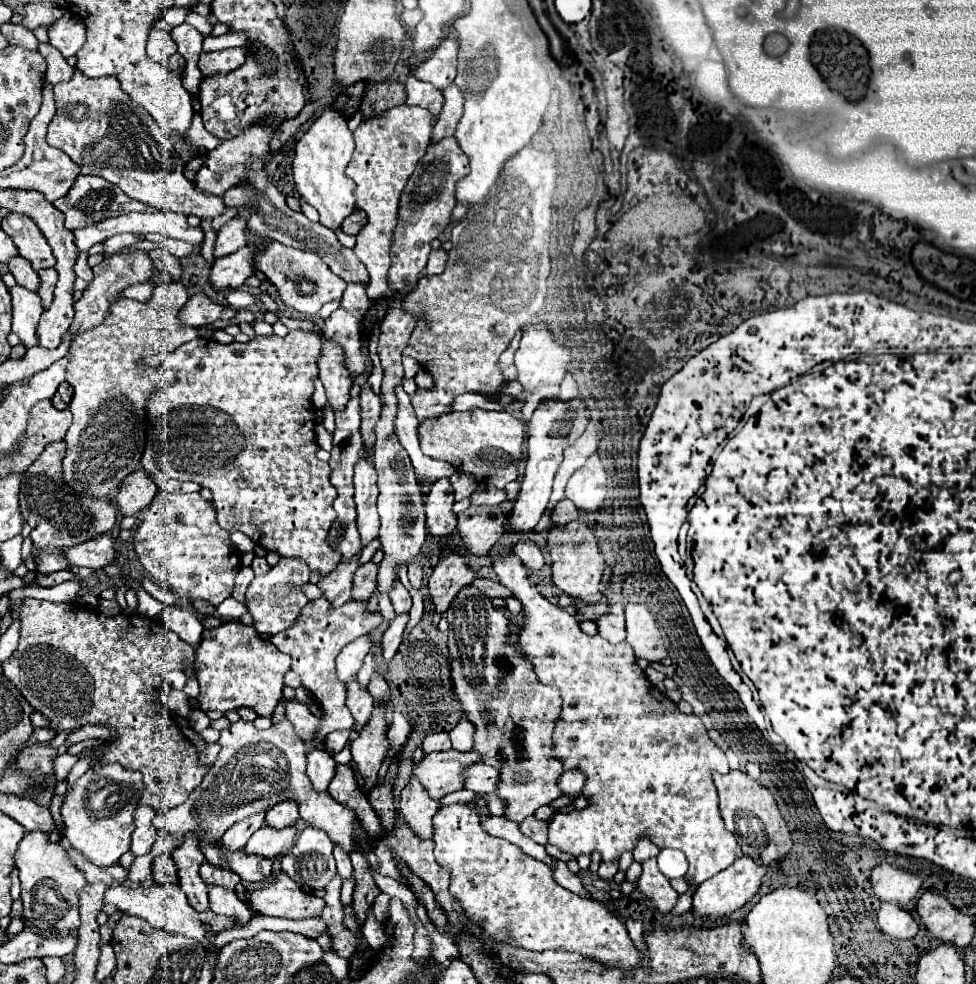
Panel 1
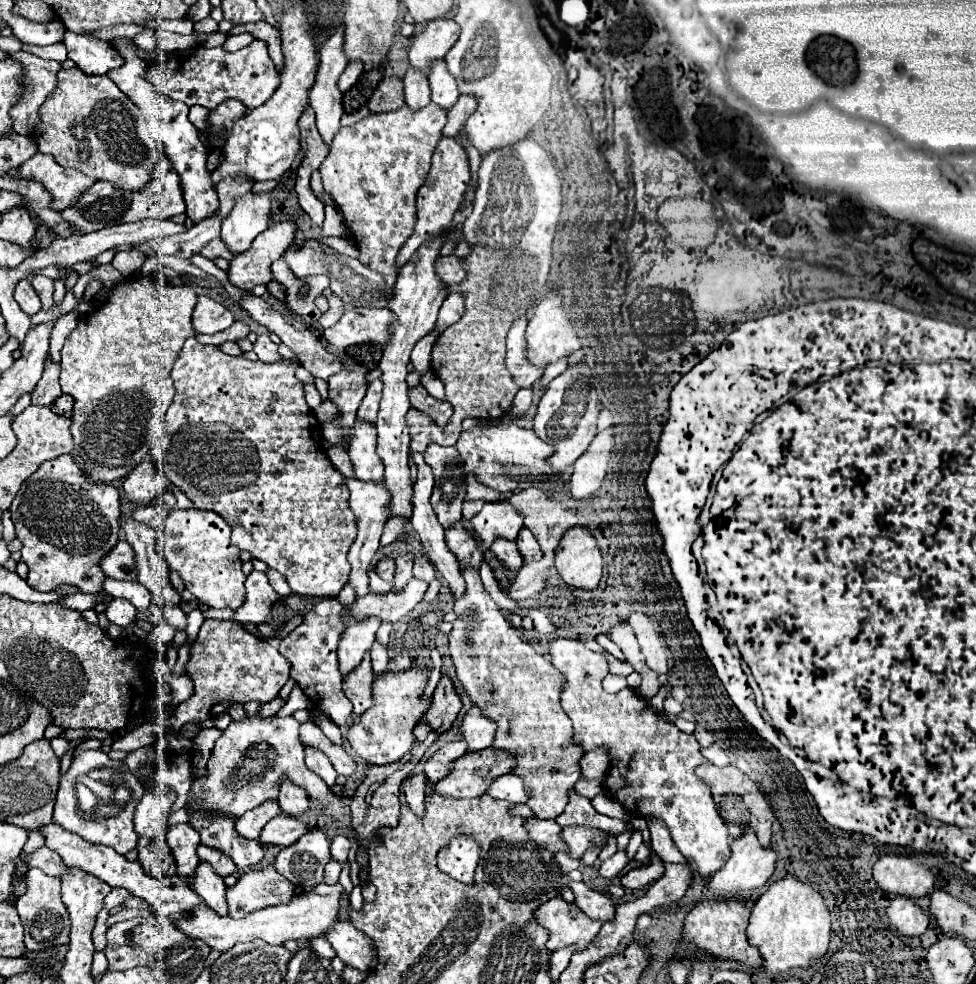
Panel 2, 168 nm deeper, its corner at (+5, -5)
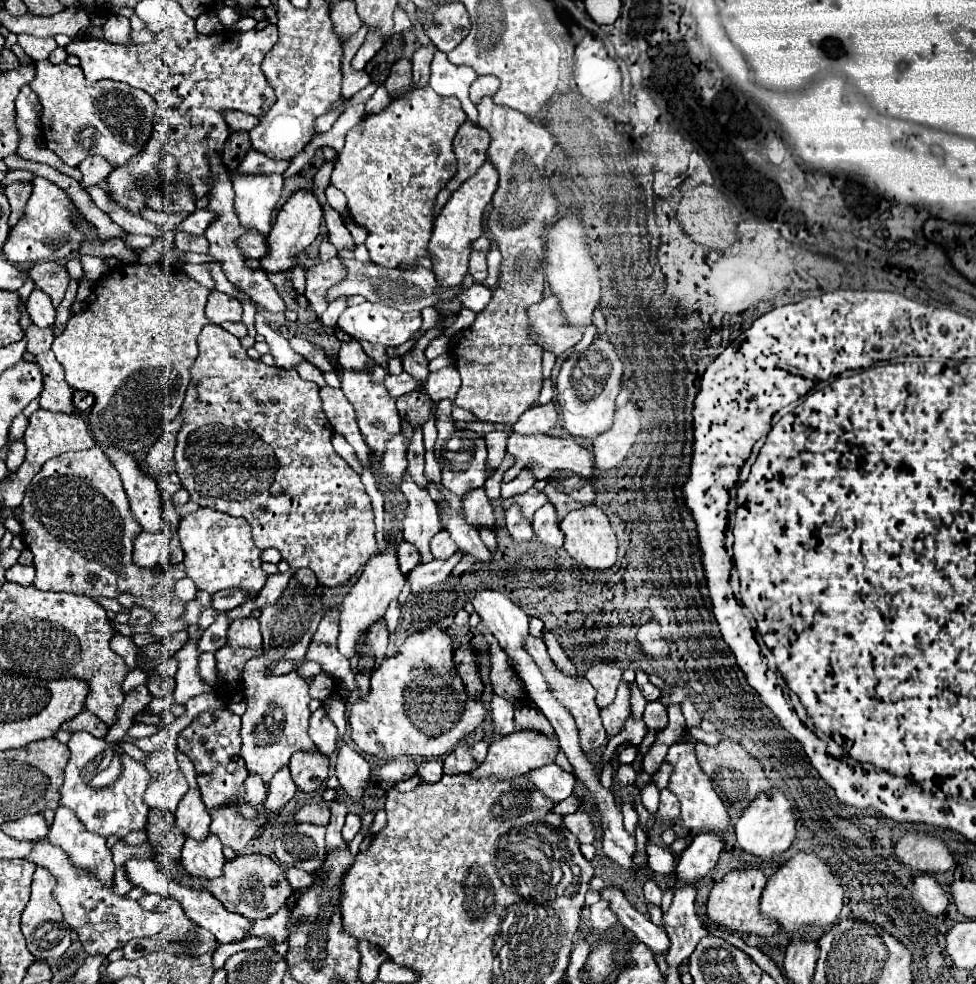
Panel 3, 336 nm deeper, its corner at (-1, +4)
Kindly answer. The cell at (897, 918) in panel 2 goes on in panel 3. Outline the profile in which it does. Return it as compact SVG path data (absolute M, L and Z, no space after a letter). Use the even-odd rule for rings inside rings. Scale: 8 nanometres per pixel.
M917 875L913 883L913 899L929 913L941 915L949 905L947 891L937 883L933 875Z

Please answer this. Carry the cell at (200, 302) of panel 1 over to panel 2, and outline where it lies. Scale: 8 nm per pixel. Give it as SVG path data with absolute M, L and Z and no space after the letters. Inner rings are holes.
M199 296L193 310L193 328L201 334L215 334L229 328L235 322L233 314L219 302Z

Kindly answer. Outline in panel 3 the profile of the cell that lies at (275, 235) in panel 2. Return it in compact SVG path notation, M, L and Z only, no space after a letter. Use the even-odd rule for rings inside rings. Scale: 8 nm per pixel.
M301 189L301 191L295 191L289 201L283 205L283 209L279 211L277 215L277 221L271 229L271 235L267 237L267 245L269 245L269 255L261 259L261 265L267 273L277 273L277 271L283 271L287 273L289 267L293 265L295 257L305 249L309 247L315 237L319 235L321 231L321 225L323 225L323 207L319 203L319 199L315 197L313 189Z

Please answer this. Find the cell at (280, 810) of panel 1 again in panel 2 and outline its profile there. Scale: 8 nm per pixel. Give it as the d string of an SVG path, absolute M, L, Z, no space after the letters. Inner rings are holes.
M283 782L281 784L281 792L279 792L279 808L281 808L281 814L285 816L299 816L303 814L307 808L309 808L309 800L305 796L307 792L299 786L295 786L293 782Z

